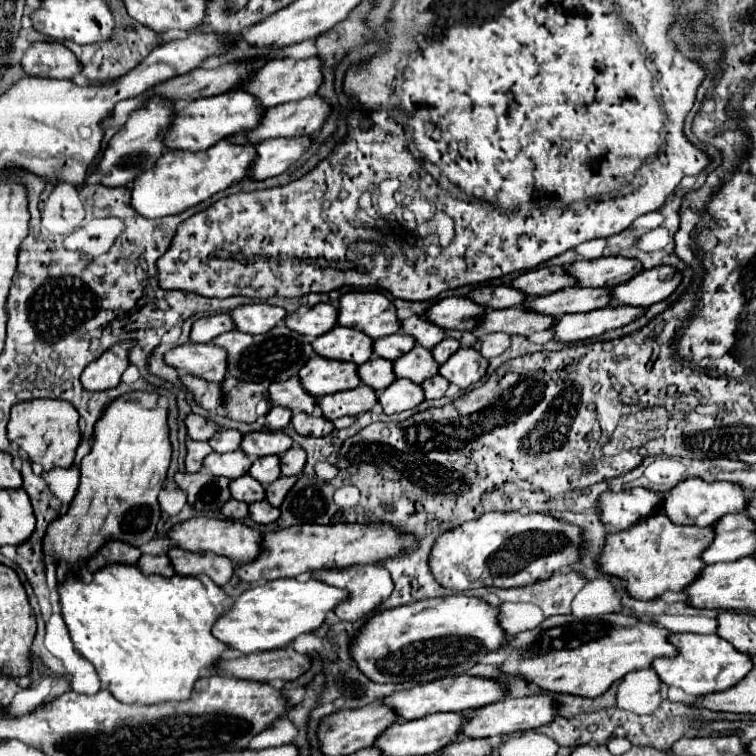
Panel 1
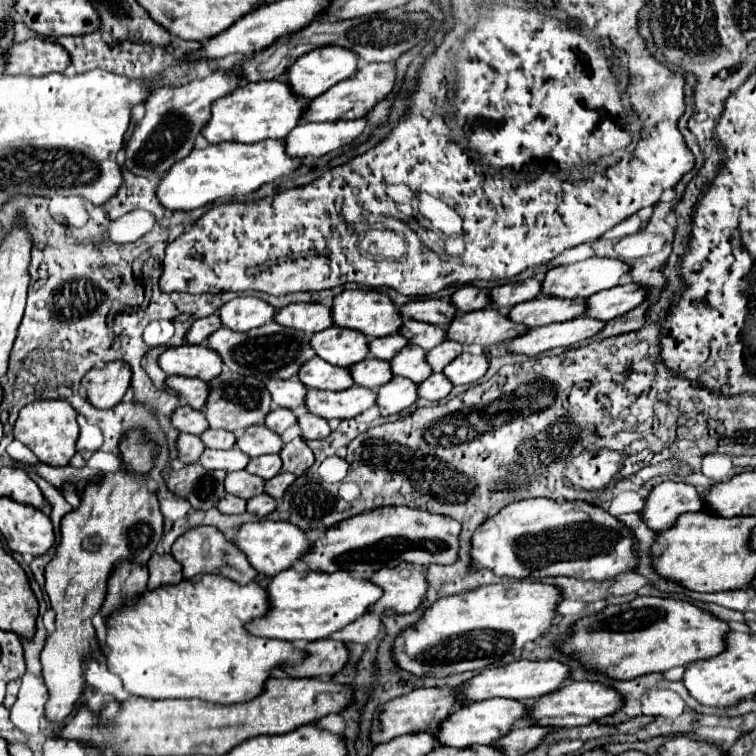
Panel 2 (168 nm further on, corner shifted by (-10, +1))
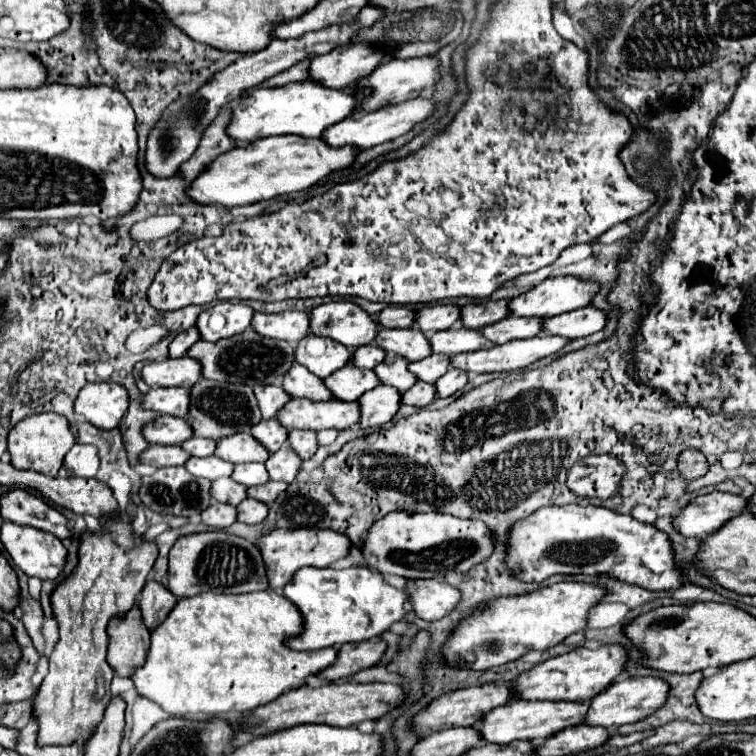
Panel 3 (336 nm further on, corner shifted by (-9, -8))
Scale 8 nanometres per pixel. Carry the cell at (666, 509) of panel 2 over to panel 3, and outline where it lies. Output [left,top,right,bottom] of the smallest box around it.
[673,492,749,538]

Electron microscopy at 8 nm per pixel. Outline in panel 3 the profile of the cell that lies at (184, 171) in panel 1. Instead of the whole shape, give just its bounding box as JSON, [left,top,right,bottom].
[189,136,359,206]

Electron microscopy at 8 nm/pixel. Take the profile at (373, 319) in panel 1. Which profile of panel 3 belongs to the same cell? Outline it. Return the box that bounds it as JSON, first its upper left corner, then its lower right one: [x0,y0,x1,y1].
[309,302,377,350]

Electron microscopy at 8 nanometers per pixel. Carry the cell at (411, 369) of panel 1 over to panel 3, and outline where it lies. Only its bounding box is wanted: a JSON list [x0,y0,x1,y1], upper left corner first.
[373,356,415,394]

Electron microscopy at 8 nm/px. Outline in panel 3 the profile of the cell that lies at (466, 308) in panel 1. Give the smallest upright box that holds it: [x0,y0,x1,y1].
[377,306,415,328]

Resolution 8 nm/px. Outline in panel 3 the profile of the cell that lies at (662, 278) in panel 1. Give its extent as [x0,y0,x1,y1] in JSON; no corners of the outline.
[541,306,605,338]

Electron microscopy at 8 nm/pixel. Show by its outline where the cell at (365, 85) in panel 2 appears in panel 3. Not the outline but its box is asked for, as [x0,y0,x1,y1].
[357,56,441,112]

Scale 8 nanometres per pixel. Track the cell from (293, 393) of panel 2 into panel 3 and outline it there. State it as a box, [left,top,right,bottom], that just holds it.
[253,386,291,420]

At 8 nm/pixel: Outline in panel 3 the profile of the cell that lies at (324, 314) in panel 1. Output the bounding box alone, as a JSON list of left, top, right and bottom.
[253,310,309,342]

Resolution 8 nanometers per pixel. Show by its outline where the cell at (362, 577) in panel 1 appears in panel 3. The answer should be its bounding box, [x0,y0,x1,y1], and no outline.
[409,580,461,620]

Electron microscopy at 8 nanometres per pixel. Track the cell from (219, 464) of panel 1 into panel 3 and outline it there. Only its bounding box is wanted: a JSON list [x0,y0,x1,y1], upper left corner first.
[185,456,233,480]

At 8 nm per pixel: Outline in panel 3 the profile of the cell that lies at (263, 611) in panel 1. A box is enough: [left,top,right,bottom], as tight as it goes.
[283,568,409,650]

